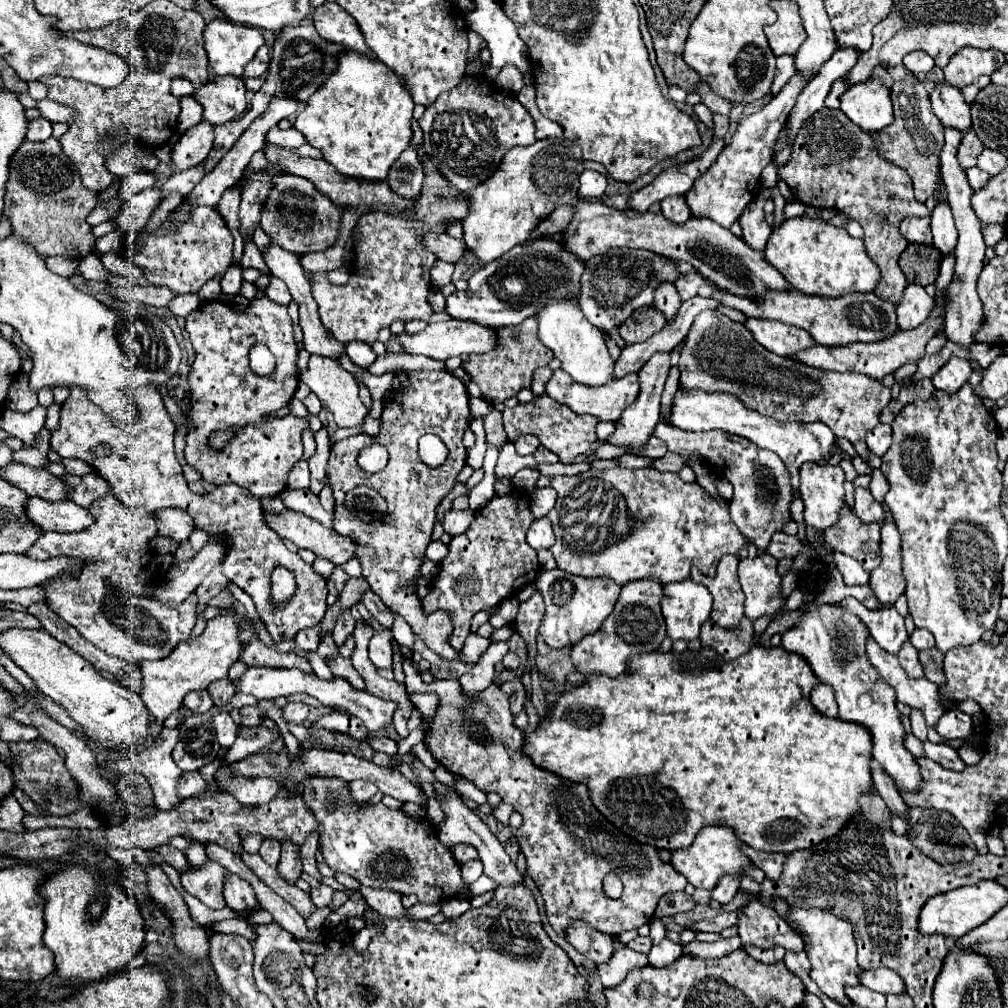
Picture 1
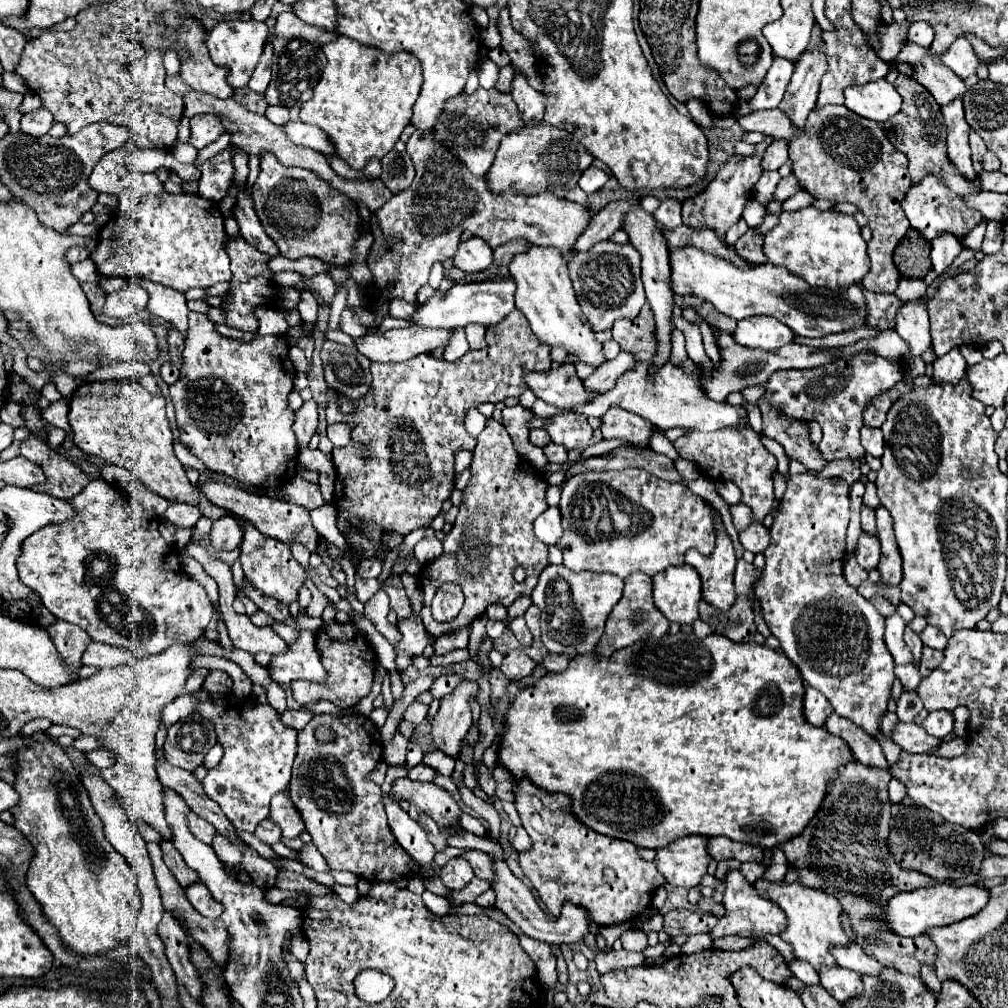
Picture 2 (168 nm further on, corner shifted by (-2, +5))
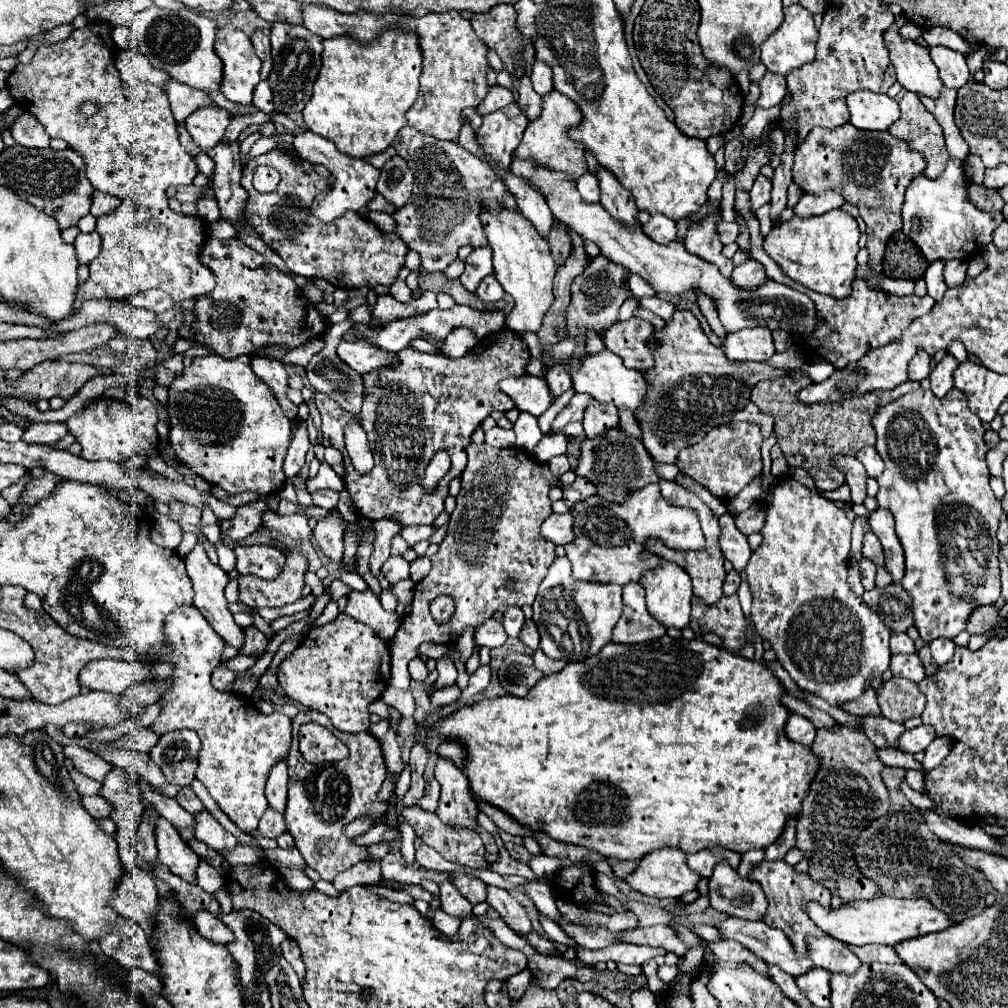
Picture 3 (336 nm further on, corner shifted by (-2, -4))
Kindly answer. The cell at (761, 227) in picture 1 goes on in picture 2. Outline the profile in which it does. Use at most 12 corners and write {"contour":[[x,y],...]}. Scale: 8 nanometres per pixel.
{"contour":[[750,227],[738,241],[736,251],[750,263],[764,263],[762,235]]}

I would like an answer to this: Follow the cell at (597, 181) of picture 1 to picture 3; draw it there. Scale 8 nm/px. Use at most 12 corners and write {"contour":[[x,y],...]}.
{"contour":[[594,174],[578,178],[578,192],[588,202],[600,200]]}

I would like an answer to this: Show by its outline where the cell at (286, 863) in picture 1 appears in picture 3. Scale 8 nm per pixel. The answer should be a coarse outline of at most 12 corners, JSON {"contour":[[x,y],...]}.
{"contour":[[286,760],[266,780],[268,804],[284,812],[288,792]]}

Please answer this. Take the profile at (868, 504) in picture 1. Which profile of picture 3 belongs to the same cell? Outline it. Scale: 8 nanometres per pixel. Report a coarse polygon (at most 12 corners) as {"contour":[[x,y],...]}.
{"contour":[[868,530],[864,536],[864,554],[876,566],[884,566],[882,546]]}

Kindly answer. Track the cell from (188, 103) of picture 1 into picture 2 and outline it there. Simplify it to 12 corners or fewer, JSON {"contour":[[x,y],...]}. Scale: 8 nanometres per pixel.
{"contour":[[166,77],[174,93],[182,97],[192,91],[180,77]]}

